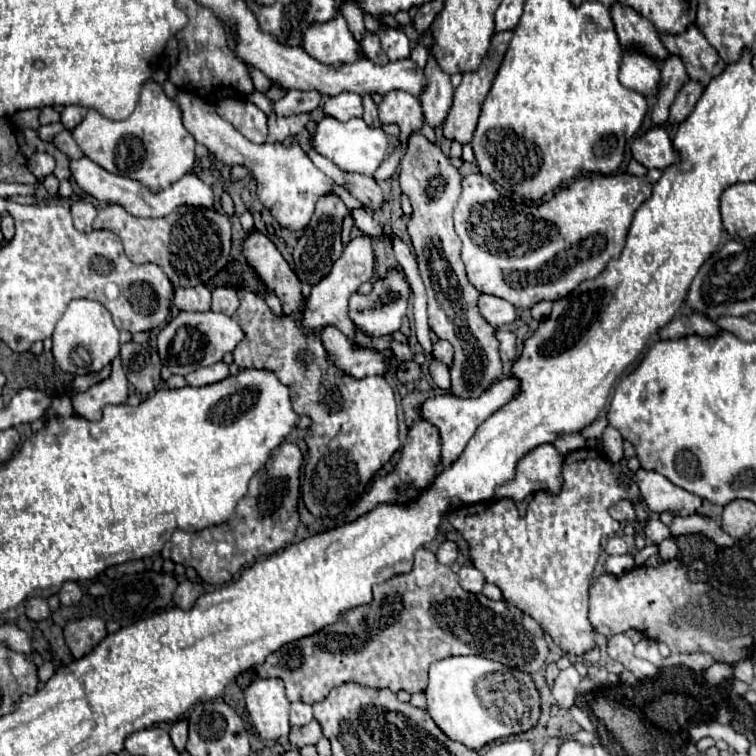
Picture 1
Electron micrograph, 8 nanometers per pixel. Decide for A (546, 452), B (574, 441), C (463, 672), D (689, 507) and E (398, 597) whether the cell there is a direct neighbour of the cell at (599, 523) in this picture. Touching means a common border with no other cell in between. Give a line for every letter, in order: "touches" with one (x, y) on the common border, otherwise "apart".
A: touches (560, 488)
B: touches (575, 450)
C: apart
D: touches (638, 487)
E: touches (527, 614)

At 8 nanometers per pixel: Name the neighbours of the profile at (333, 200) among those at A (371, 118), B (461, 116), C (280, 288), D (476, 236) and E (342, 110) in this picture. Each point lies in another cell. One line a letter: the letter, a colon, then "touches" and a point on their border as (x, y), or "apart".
A: apart
B: apart
C: touches (295, 272)
D: apart
E: apart

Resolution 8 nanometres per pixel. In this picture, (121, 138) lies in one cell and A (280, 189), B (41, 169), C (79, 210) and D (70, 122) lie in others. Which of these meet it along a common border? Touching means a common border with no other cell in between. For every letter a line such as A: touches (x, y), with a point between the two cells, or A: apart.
A: touches (182, 121)
B: apart
C: apart
D: touches (82, 120)

